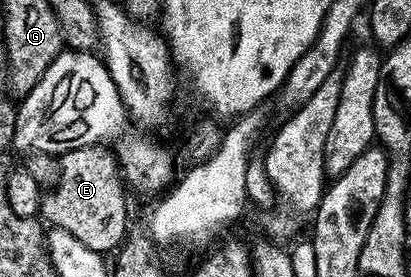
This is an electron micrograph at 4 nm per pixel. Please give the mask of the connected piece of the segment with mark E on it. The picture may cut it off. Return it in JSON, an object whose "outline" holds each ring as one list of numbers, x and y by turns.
{"outline":[[103,144,79,146,76,150,67,150,64,154,58,155,60,176,55,186,50,187,44,193,41,211,44,223,50,224,54,228,65,228,65,232,69,232,69,236,77,236,77,240,81,240,81,244,85,244,87,248,93,248,93,252,104,256,118,251,119,247,123,245,123,239,129,233,127,194,123,191,125,179,121,173,118,157,112,151,110,154,106,150,107,148]]}

